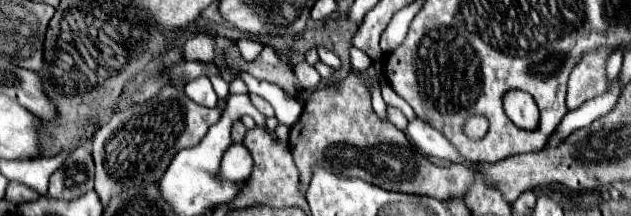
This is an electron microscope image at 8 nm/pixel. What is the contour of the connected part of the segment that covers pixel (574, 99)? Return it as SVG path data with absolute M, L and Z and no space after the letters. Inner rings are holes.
M598 50L586 54L574 68L568 80L568 96L566 104L570 110L582 106L586 100L592 100L600 94L608 92L606 76L604 76L604 64L610 56L610 50Z

